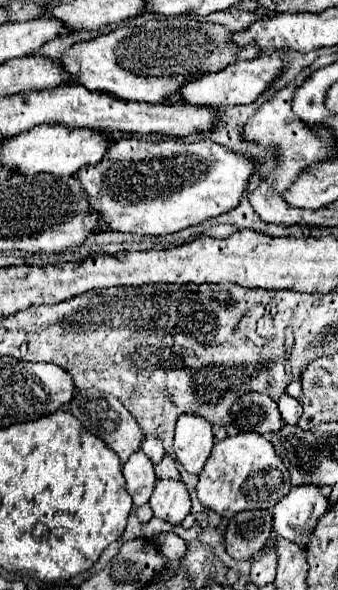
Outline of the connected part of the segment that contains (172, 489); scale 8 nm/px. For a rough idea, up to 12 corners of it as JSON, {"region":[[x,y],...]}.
{"region":[[157,480],[149,504],[155,516],[181,524],[191,498],[181,480]]}

